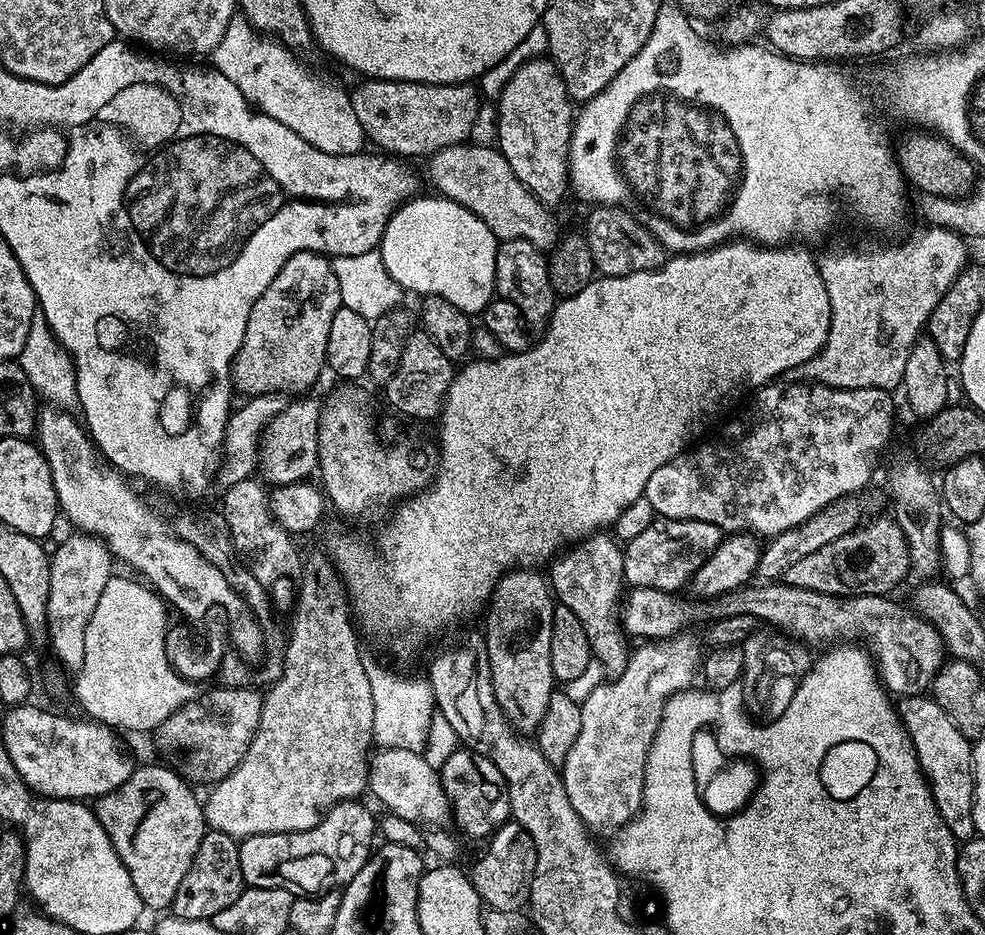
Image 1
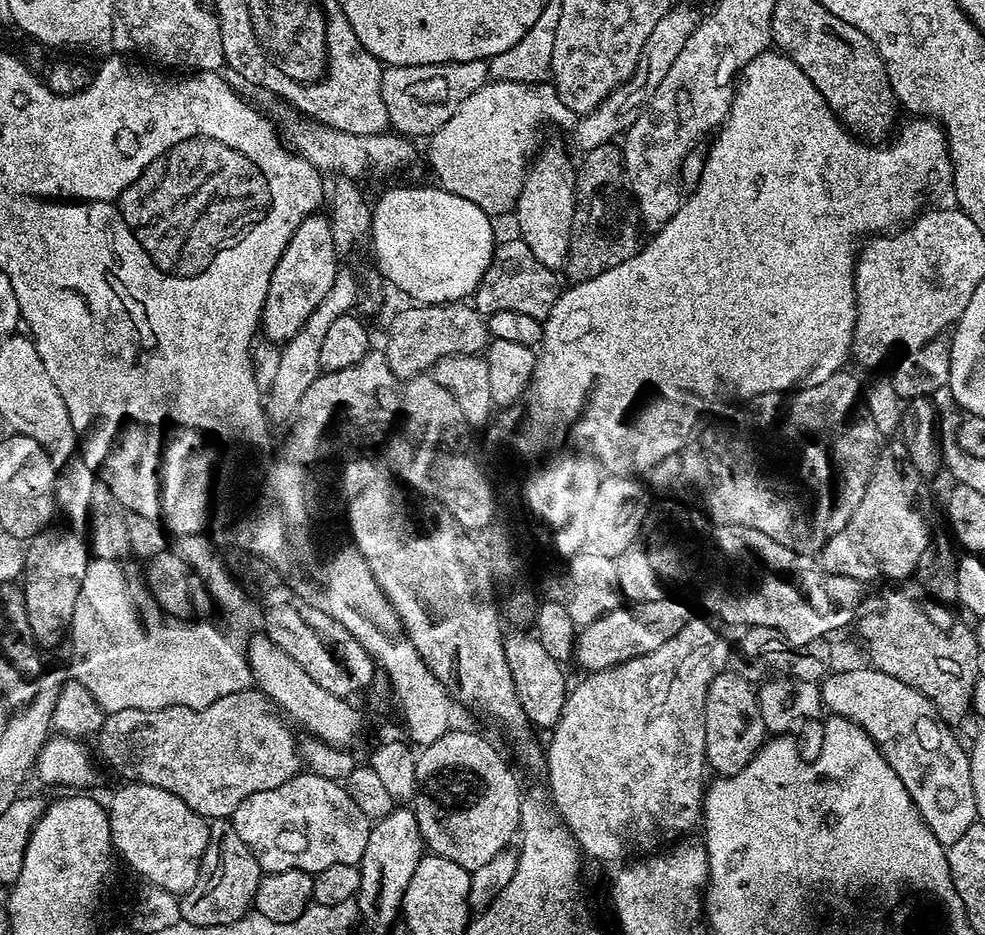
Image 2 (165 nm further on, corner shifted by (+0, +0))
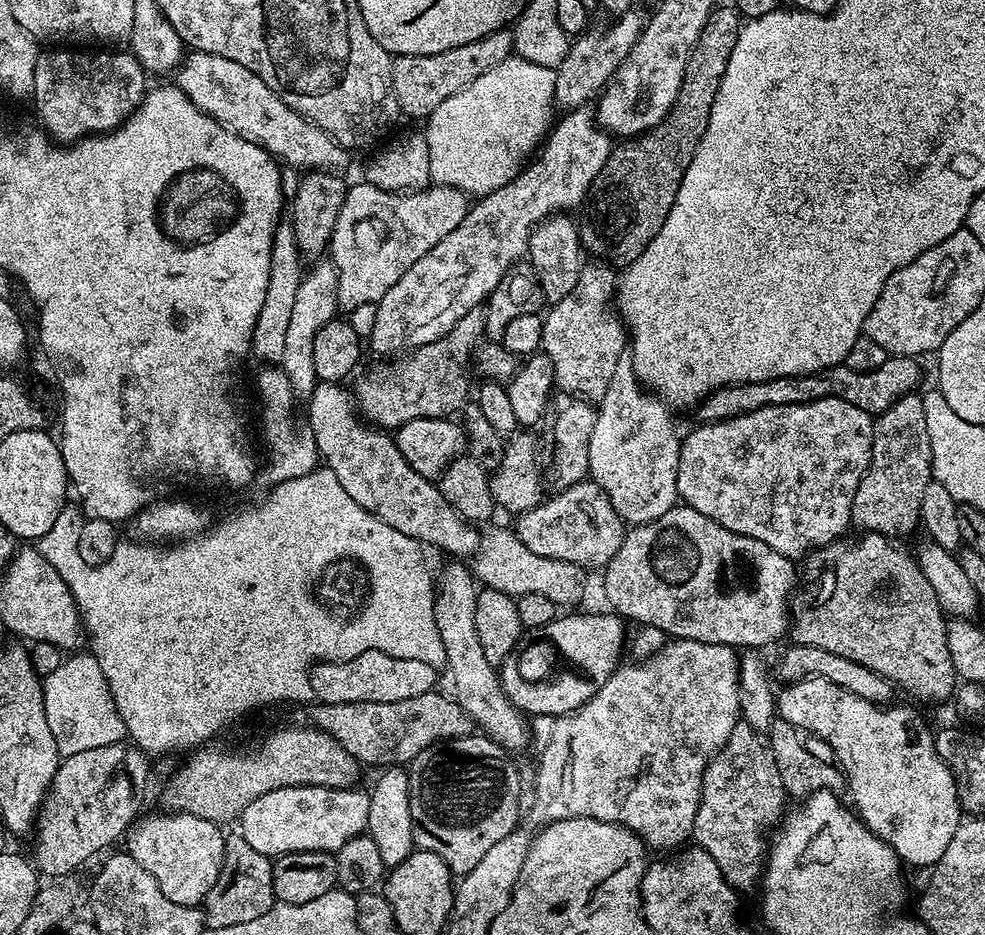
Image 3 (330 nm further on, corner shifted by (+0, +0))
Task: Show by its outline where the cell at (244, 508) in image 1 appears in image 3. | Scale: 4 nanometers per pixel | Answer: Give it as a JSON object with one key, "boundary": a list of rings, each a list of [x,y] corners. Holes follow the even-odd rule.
{"boundary":[[[475,308],[467,312],[446,336],[441,340],[430,342],[421,348],[411,349],[410,354],[400,354],[391,362],[376,362],[373,368],[368,368],[364,376],[357,375],[354,396],[358,401],[358,412],[369,425],[381,430],[395,430],[414,418],[438,418],[447,420],[455,417],[469,403],[468,372],[470,376],[470,361],[484,336],[484,309]]]}

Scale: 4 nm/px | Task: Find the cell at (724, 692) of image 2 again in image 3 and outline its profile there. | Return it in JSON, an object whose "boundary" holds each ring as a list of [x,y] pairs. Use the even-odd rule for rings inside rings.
{"boundary":[[[737,723],[730,738],[706,766],[691,837],[697,847],[710,854],[728,884],[738,892],[759,881],[766,850],[764,830],[780,822],[784,800],[782,774],[778,774],[778,762],[774,762],[767,739],[749,724]]]}

